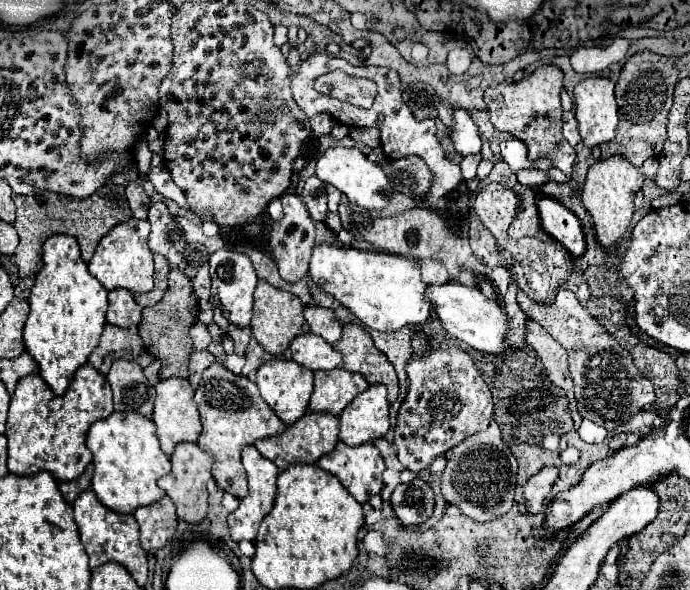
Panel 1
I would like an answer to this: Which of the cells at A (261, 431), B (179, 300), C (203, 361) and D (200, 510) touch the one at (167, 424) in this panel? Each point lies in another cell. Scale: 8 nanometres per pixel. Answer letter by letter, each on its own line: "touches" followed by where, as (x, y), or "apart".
A: touches (199, 415)
B: touches (174, 376)
C: touches (190, 384)
D: touches (181, 443)

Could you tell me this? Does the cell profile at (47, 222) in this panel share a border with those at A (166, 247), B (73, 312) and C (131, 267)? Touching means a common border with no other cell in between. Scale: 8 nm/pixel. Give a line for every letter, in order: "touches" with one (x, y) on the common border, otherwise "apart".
A: apart
B: touches (53, 235)
C: touches (104, 235)

